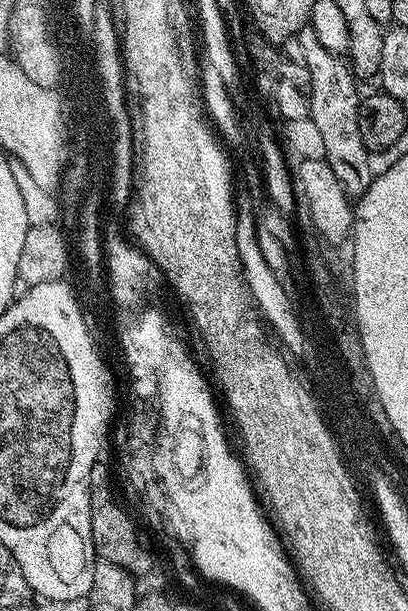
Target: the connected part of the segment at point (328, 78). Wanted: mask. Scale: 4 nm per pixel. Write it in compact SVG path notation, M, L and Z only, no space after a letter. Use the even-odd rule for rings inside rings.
M307 47L304 51L304 59L308 59L308 75L310 76L309 117L312 119L312 123L316 123L316 127L324 139L324 151L326 152L324 160L332 167L336 179L344 187L347 197L357 199L362 196L362 192L368 188L372 180L368 171L370 150L364 147L364 139L360 139L359 82L349 64L337 53L329 53L327 49L321 47Z

